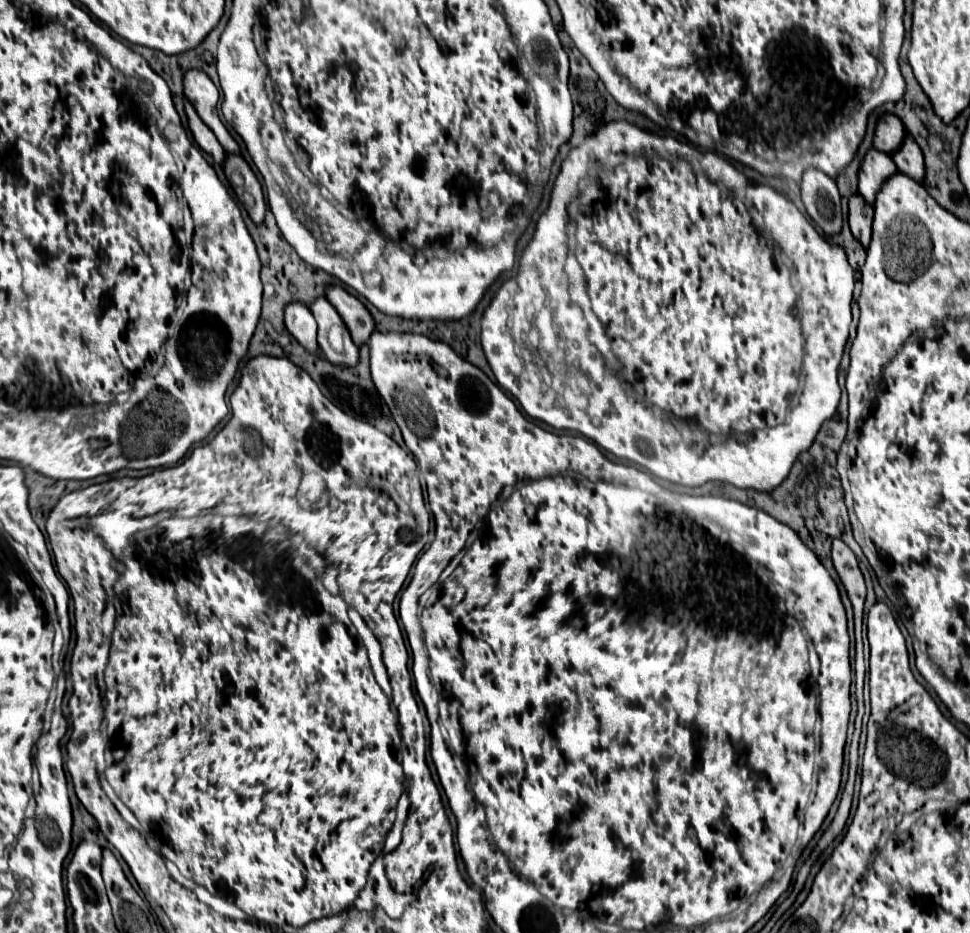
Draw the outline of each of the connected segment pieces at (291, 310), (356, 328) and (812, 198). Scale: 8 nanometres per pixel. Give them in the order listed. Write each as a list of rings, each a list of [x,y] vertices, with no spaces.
[[[289,305],[285,309],[285,325],[289,333],[313,355],[319,353],[317,321],[307,305]]]
[[[341,287],[327,289],[327,301],[331,305],[335,305],[335,309],[339,311],[339,315],[343,317],[345,325],[351,331],[351,337],[353,337],[355,345],[359,345],[359,347],[367,345],[367,339],[375,331],[375,319],[369,313],[369,309],[357,297],[349,295]]]
[[[807,169],[801,181],[801,197],[809,217],[825,231],[825,235],[837,235],[841,231],[841,197],[829,175],[817,169]]]

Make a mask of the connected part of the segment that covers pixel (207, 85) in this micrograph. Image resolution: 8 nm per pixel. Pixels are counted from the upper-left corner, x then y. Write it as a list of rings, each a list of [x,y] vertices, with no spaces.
[[[193,69],[193,71],[185,73],[183,85],[185,85],[185,97],[195,107],[195,111],[205,121],[205,125],[215,133],[221,147],[231,155],[241,155],[239,143],[231,137],[231,133],[227,131],[227,127],[221,123],[221,119],[217,115],[219,91],[213,85],[213,81],[203,71]]]

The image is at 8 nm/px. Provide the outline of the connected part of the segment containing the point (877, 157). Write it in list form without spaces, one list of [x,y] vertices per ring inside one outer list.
[[[877,149],[867,151],[859,171],[859,195],[863,195],[867,205],[875,203],[877,193],[883,189],[885,181],[895,173],[897,173],[897,167],[893,159],[889,159],[889,155],[879,153]]]

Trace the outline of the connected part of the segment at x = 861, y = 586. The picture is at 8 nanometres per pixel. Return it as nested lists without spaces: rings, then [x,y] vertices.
[[[833,541],[833,565],[847,589],[847,595],[853,603],[855,611],[855,631],[857,639],[861,639],[861,625],[863,625],[863,603],[865,603],[865,579],[859,569],[859,561],[855,553],[841,541]]]

